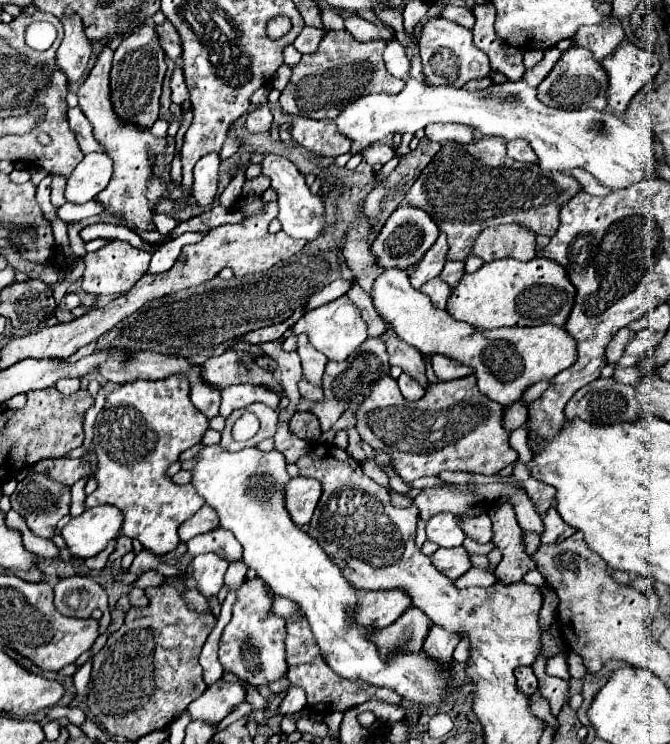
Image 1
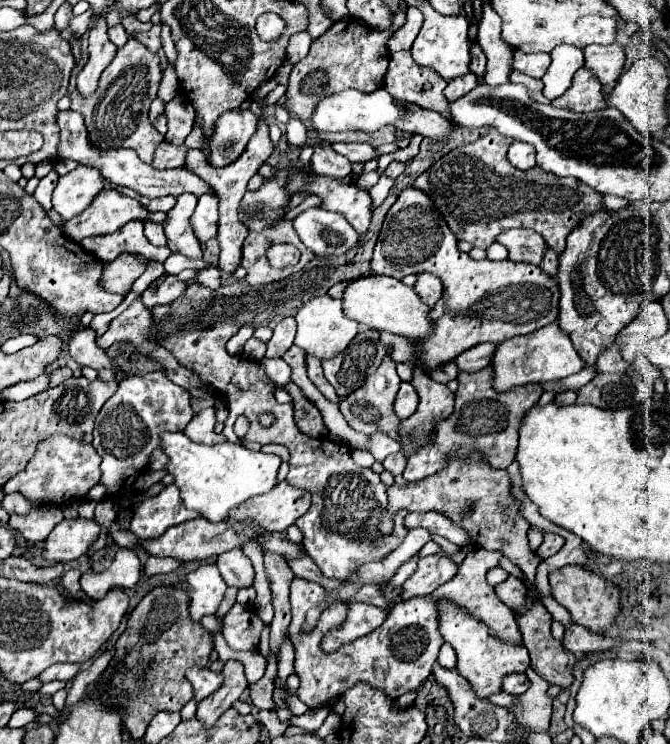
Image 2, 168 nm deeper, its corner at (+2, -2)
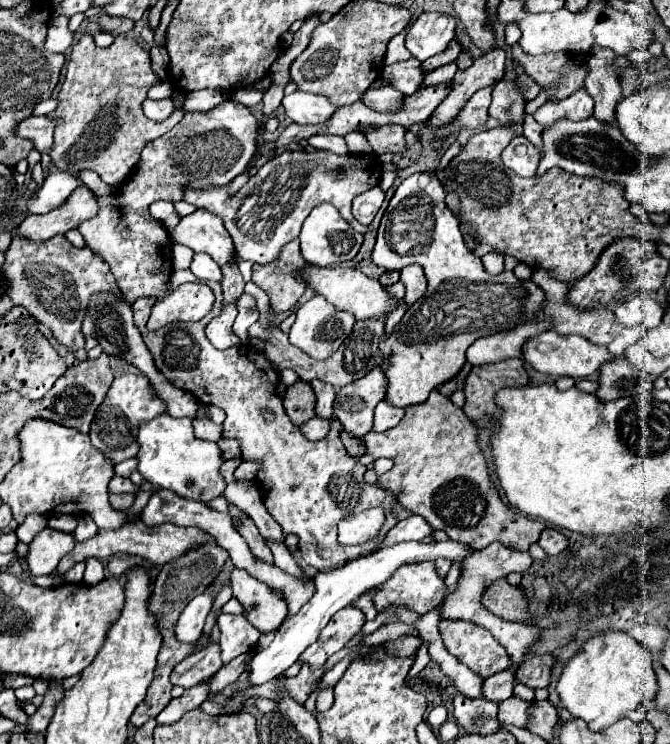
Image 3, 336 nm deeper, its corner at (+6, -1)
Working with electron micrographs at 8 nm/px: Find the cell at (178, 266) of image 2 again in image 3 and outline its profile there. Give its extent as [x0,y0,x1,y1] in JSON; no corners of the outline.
[191,253,223,281]

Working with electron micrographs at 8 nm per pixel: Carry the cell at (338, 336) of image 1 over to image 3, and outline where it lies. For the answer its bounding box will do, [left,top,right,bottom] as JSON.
[289,295,355,361]

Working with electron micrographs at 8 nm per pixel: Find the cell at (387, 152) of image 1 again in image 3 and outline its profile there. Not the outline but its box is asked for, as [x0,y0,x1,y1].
[307,135,347,155]

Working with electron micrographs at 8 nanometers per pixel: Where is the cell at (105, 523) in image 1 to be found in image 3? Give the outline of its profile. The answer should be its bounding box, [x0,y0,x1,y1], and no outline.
[25,529,75,575]

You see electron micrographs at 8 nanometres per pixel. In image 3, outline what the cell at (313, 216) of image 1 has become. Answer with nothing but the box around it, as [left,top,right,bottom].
[299,203,363,267]

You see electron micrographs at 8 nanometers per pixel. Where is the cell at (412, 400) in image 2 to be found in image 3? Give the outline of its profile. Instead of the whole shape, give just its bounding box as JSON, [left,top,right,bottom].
[371,401,405,431]

